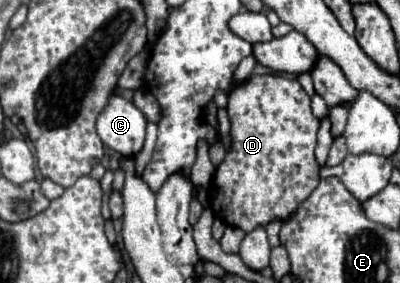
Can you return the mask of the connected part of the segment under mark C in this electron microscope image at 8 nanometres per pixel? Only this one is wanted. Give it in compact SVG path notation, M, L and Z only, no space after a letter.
M114 94L106 110L96 120L100 140L120 152L124 158L136 158L146 138L146 116L134 106L134 102Z

